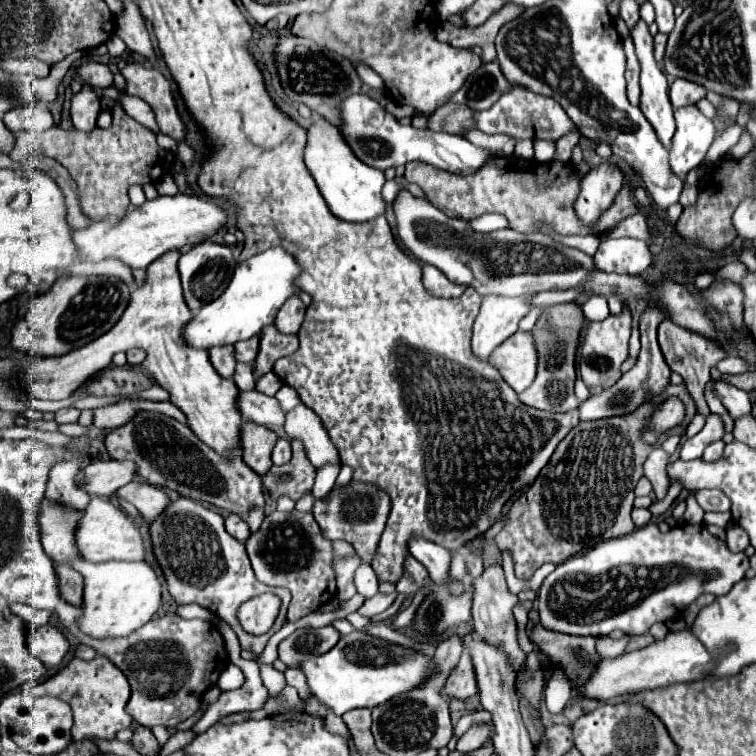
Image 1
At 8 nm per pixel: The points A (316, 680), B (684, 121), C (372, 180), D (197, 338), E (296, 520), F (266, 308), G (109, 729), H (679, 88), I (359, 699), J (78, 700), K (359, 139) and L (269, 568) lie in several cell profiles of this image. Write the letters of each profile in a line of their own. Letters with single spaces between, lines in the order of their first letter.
A I
B
C
D F
E L
G J
H
K

